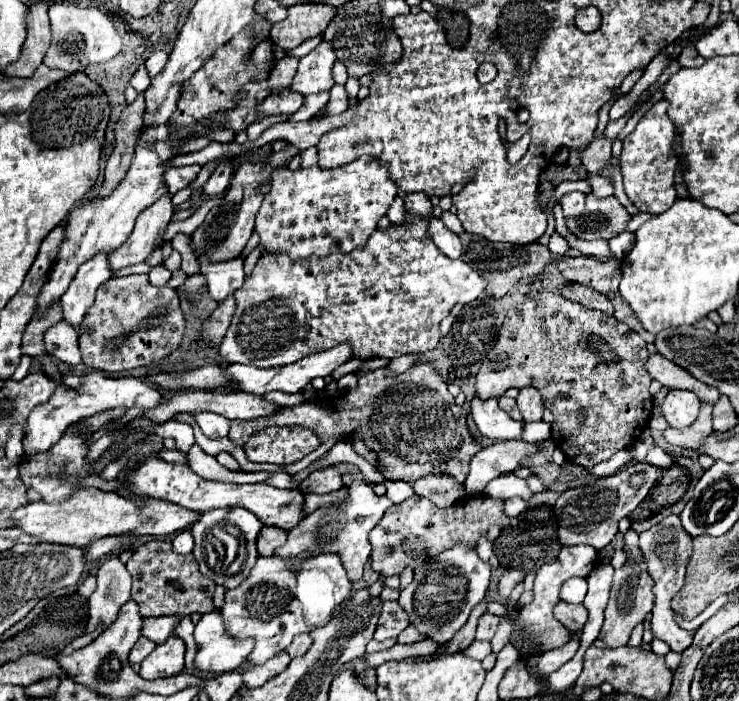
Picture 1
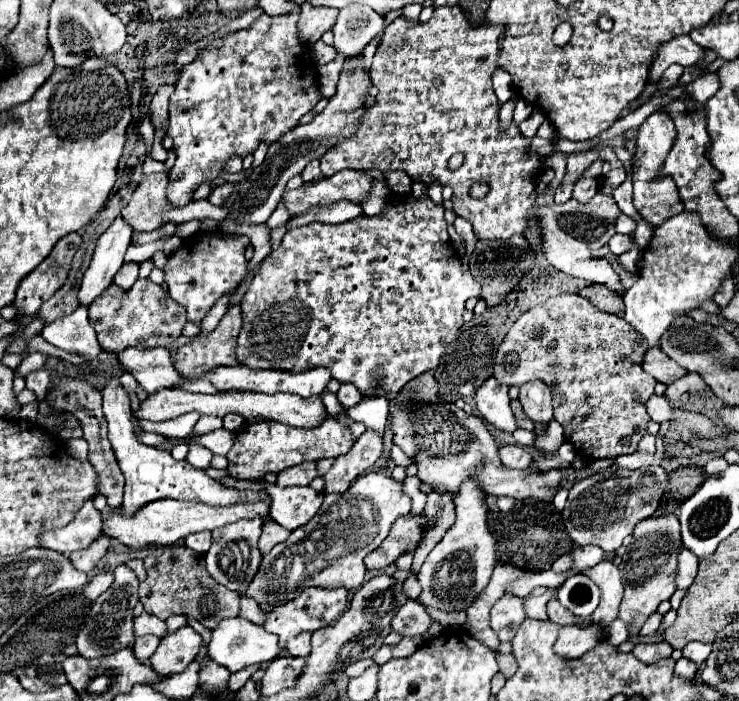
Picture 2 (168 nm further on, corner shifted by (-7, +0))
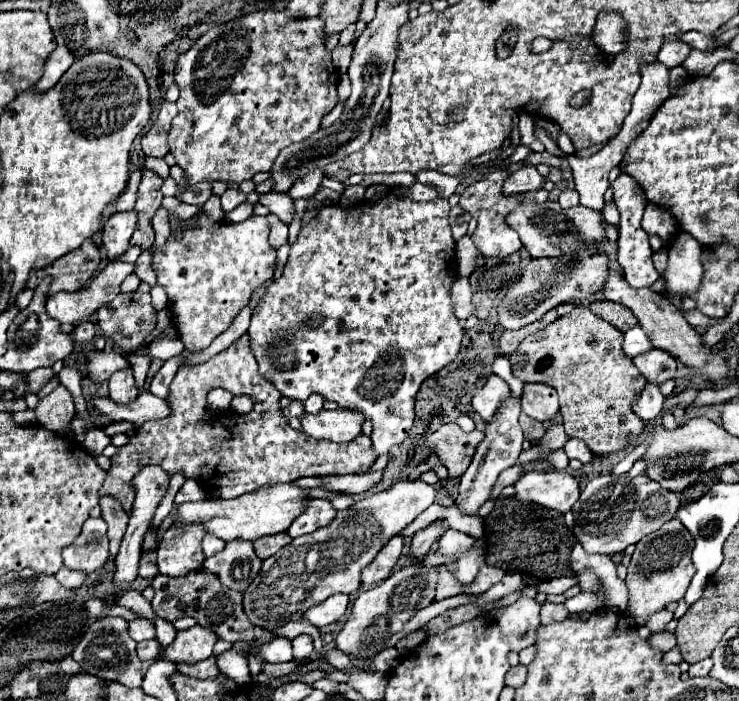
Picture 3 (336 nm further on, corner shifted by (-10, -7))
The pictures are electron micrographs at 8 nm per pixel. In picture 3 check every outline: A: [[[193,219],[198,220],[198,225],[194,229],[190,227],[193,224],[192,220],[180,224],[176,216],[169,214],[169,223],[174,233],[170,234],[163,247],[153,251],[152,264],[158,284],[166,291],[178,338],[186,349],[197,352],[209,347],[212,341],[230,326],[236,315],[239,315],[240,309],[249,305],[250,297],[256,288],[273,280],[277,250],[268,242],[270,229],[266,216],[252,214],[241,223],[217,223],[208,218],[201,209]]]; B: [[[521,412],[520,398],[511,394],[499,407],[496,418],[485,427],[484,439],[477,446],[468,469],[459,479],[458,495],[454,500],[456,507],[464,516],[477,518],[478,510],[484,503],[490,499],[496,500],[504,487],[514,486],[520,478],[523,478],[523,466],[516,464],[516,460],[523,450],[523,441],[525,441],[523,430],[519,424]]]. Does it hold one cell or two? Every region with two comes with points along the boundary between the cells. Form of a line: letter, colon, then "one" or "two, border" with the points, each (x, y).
A: one
B: two, border (515, 464), (508, 466), (497, 477), (491, 489), (491, 498)

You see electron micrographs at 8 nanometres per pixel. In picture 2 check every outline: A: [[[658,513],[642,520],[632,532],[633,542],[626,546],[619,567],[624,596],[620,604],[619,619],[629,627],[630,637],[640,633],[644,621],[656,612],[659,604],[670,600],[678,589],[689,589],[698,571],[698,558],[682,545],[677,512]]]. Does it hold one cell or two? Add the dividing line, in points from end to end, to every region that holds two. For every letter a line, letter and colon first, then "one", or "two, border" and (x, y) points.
A: two, border (682, 545), (677, 556), (677, 571), (675, 575), (677, 589)

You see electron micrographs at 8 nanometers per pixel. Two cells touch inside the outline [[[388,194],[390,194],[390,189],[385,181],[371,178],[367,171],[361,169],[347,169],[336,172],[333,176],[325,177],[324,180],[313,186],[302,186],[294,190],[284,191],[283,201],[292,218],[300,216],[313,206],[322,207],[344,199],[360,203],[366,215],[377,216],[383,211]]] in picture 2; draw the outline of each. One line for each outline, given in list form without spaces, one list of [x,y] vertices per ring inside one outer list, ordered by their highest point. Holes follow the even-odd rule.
[[[347,169],[325,177],[313,186],[284,191],[283,201],[291,217],[296,218],[313,206],[322,207],[344,199],[363,202],[373,180],[367,171]]]
[[[373,180],[371,183],[371,189],[367,192],[365,200],[360,202],[363,207],[363,212],[368,216],[377,216],[383,211],[383,207],[390,194],[390,189],[387,183],[383,180]]]

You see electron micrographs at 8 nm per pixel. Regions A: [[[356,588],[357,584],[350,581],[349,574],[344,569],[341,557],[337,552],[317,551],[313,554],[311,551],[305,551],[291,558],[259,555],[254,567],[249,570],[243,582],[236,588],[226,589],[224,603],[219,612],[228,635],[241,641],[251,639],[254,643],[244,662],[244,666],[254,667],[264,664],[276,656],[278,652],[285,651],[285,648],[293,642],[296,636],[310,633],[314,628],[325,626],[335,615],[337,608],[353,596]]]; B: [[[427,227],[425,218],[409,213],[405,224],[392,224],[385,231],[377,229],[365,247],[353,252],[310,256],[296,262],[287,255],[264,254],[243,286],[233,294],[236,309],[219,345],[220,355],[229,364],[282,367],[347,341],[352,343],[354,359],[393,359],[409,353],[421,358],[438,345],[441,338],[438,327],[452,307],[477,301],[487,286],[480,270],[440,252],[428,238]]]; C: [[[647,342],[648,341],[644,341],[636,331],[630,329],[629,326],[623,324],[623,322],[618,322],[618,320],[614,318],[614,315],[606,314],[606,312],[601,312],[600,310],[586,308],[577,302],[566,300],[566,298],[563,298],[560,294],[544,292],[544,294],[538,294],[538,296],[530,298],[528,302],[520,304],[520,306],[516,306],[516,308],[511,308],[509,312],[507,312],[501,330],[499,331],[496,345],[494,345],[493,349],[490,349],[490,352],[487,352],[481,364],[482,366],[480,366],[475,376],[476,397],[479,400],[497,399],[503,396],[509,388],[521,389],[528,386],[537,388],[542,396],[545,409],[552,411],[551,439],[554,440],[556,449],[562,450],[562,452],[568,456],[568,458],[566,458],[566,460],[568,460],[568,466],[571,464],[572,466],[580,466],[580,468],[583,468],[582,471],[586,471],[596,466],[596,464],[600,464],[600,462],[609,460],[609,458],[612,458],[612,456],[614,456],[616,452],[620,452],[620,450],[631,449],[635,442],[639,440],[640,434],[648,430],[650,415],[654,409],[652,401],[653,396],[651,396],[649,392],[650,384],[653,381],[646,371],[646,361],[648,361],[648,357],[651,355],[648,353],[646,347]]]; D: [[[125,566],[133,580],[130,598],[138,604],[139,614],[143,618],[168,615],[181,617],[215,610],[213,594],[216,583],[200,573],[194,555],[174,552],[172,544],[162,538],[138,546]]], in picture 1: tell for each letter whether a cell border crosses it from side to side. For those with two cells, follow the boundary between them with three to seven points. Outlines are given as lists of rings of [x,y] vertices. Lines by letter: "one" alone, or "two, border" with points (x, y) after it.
A: one
B: one
C: one
D: one

